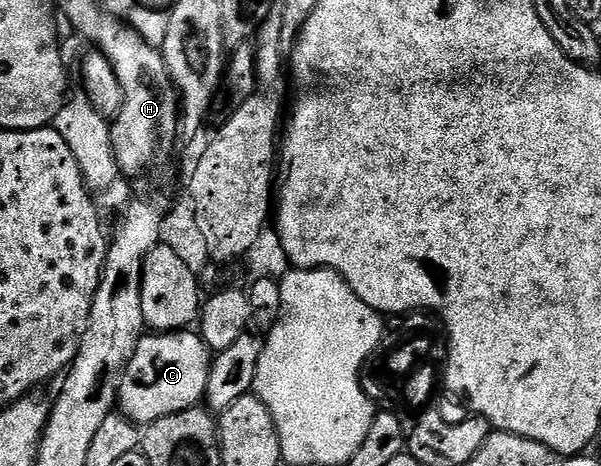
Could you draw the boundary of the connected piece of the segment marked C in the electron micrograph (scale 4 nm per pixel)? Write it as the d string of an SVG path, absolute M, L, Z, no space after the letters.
M194 330L154 332L143 335L134 347L126 371L118 382L117 407L134 424L149 426L168 414L183 412L203 403L212 353Z

